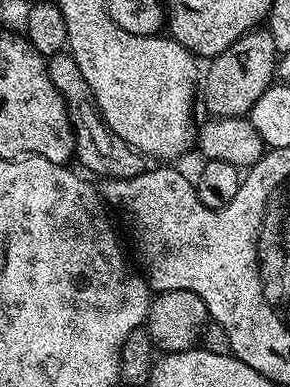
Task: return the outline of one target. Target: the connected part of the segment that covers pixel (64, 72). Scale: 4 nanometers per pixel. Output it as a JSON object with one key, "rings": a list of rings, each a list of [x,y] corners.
{"rings":[[[67,51],[56,53],[53,57],[48,58],[47,64],[51,83],[55,83],[55,91],[59,91],[59,95],[63,95],[63,103],[67,107],[67,115],[75,135],[73,151],[76,164],[86,174],[94,173],[97,179],[111,181],[131,179],[135,175],[146,172],[146,158],[136,149],[131,148],[122,137],[115,135],[115,131],[111,131],[107,127],[107,123],[102,119],[101,112],[97,110],[97,103],[91,95],[91,87],[87,87],[87,79],[83,79],[83,71],[79,71],[79,63],[75,63],[72,55]]]}

